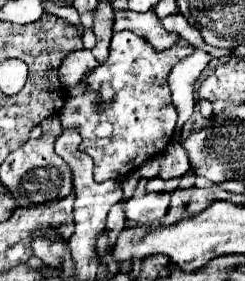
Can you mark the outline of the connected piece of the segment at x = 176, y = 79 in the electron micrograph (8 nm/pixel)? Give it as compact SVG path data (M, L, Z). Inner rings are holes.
M192 48L192 54L182 58L168 74L168 86L172 92L174 106L178 110L178 126L182 126L194 110L194 86L200 72L206 68L210 54L202 48Z

